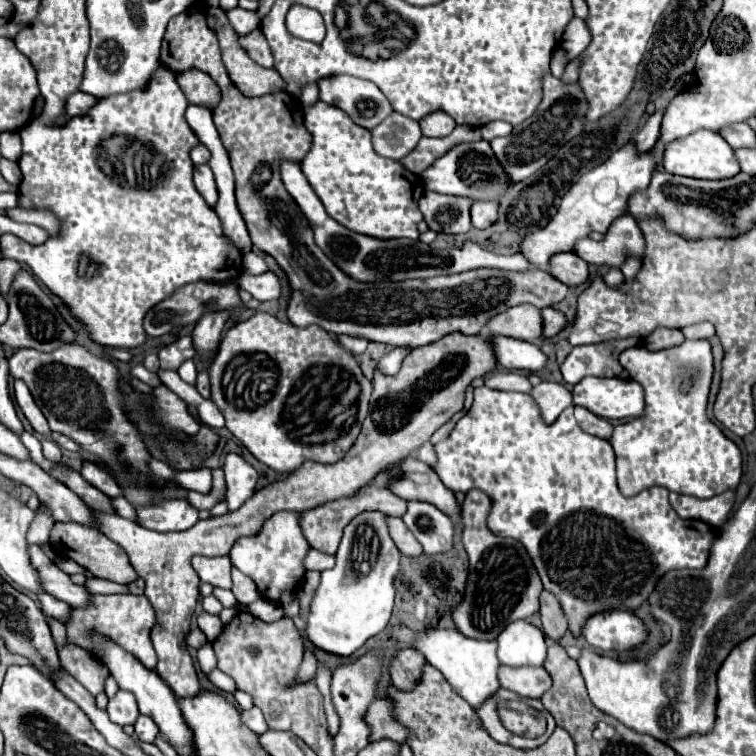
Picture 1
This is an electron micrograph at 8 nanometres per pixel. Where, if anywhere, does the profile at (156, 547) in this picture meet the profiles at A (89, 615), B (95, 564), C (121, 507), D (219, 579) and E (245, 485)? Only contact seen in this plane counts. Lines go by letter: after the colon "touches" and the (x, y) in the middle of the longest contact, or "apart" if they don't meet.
A: touches (152, 628)
B: touches (123, 549)
C: touches (126, 517)
D: touches (203, 554)
E: touches (244, 501)

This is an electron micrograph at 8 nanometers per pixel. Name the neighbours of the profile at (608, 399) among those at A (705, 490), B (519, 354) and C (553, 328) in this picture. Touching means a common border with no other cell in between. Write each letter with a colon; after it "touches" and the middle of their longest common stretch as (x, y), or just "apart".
A: touches (644, 398)
B: apart
C: apart

